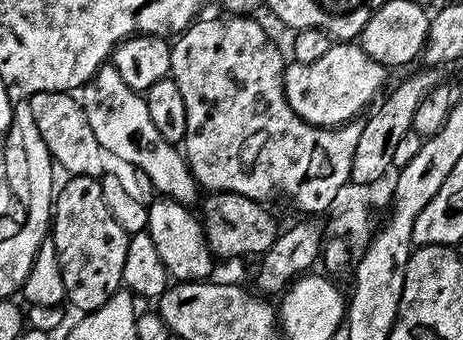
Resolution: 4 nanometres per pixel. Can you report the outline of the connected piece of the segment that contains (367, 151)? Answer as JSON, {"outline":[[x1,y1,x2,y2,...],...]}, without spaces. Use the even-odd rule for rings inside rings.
{"outline":[[422,67,419,73,404,78,390,94,387,92,377,102,378,110,367,121,361,122,360,143,356,143,356,155,352,155,351,182,368,183,372,179,379,178,387,166,392,164,392,154,395,153,400,138,408,135,408,131,414,128,412,115,416,115,416,107,420,107,420,99,424,99,424,95,428,95,428,91,432,91,437,85,443,84,442,73,443,70,438,67]]}

